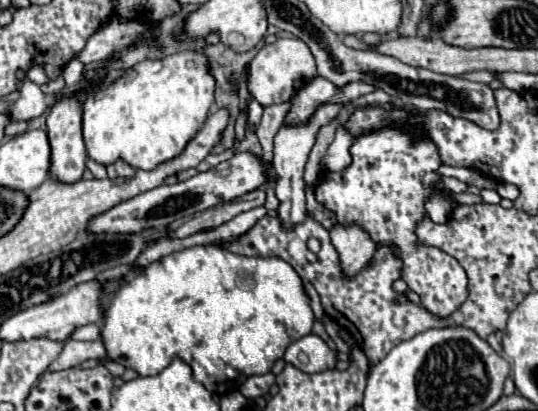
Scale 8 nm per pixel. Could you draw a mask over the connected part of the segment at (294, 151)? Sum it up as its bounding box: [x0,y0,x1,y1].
[272,105,342,229]

